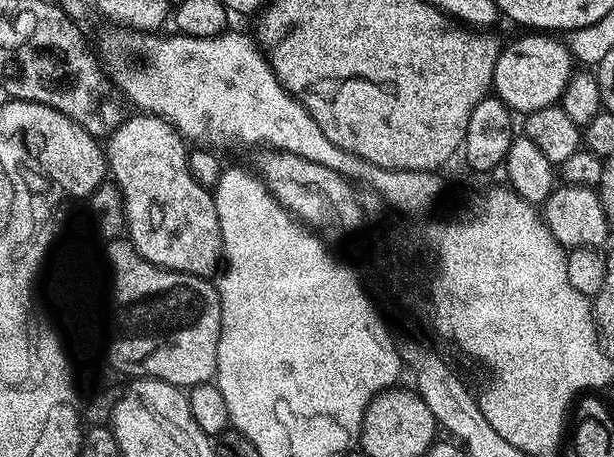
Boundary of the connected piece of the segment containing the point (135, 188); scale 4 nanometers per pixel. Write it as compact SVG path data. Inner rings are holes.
M150 112L132 115L105 142L107 169L123 197L126 237L135 251L155 266L210 279L223 258L212 191L193 180L187 163L188 143L175 127Z

